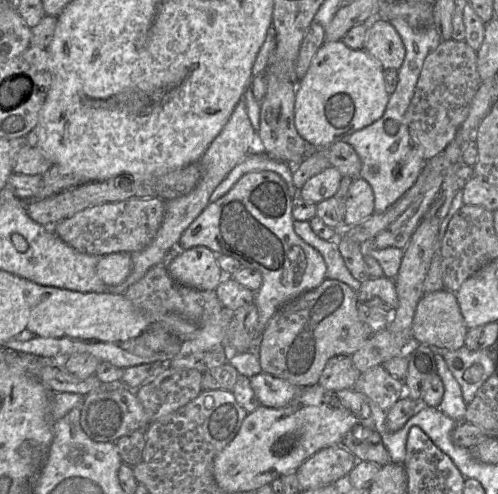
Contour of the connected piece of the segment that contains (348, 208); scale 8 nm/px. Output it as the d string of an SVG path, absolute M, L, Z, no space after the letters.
M353 178L345 204L344 228L354 226L374 213L374 193L363 178Z

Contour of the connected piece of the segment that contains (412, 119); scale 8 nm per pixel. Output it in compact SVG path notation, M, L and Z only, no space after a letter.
M442 40L436 49L430 52L424 60L415 91L405 113L413 143L423 147L423 157L429 160L440 153L454 138L466 119L475 93L482 80L476 66L477 53L464 40Z

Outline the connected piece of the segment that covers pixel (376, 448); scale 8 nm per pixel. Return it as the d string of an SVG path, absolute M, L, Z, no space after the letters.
M362 425L354 426L349 430L340 444L353 453L358 461L375 462L379 466L391 462L381 435L377 431Z

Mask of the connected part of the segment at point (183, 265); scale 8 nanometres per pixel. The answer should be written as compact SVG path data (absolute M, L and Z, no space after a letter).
M204 246L180 250L168 271L179 283L201 291L214 291L224 277L216 255Z

